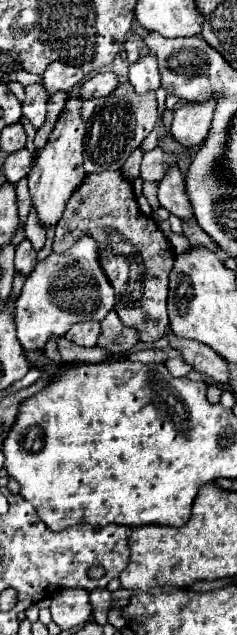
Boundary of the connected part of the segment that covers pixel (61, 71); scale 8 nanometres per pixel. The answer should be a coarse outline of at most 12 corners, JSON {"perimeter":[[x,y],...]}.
{"perimeter":[[52,62],[44,72],[50,94],[68,92],[84,80],[70,64]]}

